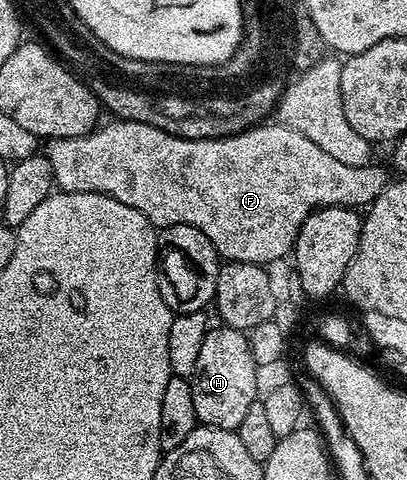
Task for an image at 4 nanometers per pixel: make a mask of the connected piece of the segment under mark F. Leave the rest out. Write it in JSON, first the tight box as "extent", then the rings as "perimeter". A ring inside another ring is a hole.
{"extent":[44,118,391,265],"perimeter":[[[115,118],[110,123],[103,122],[101,126],[90,132],[88,135],[80,137],[68,137],[67,139],[51,139],[45,144],[44,154],[50,159],[54,170],[53,186],[59,191],[71,191],[72,193],[100,193],[101,195],[111,195],[116,201],[144,213],[148,221],[153,223],[155,228],[171,227],[177,223],[192,225],[200,229],[212,241],[212,245],[218,250],[219,256],[223,260],[232,263],[256,263],[259,265],[271,265],[277,259],[282,259],[291,254],[294,249],[294,242],[304,225],[304,221],[313,211],[319,207],[353,207],[362,209],[374,203],[376,197],[391,182],[391,174],[376,163],[369,163],[364,166],[344,165],[341,161],[336,161],[331,154],[320,149],[319,145],[304,137],[303,133],[286,126],[281,121],[266,121],[259,126],[251,127],[236,135],[224,136],[218,139],[190,140],[178,137],[172,133],[165,132],[164,129],[153,127],[150,124],[140,124],[139,121],[128,121]]]}

